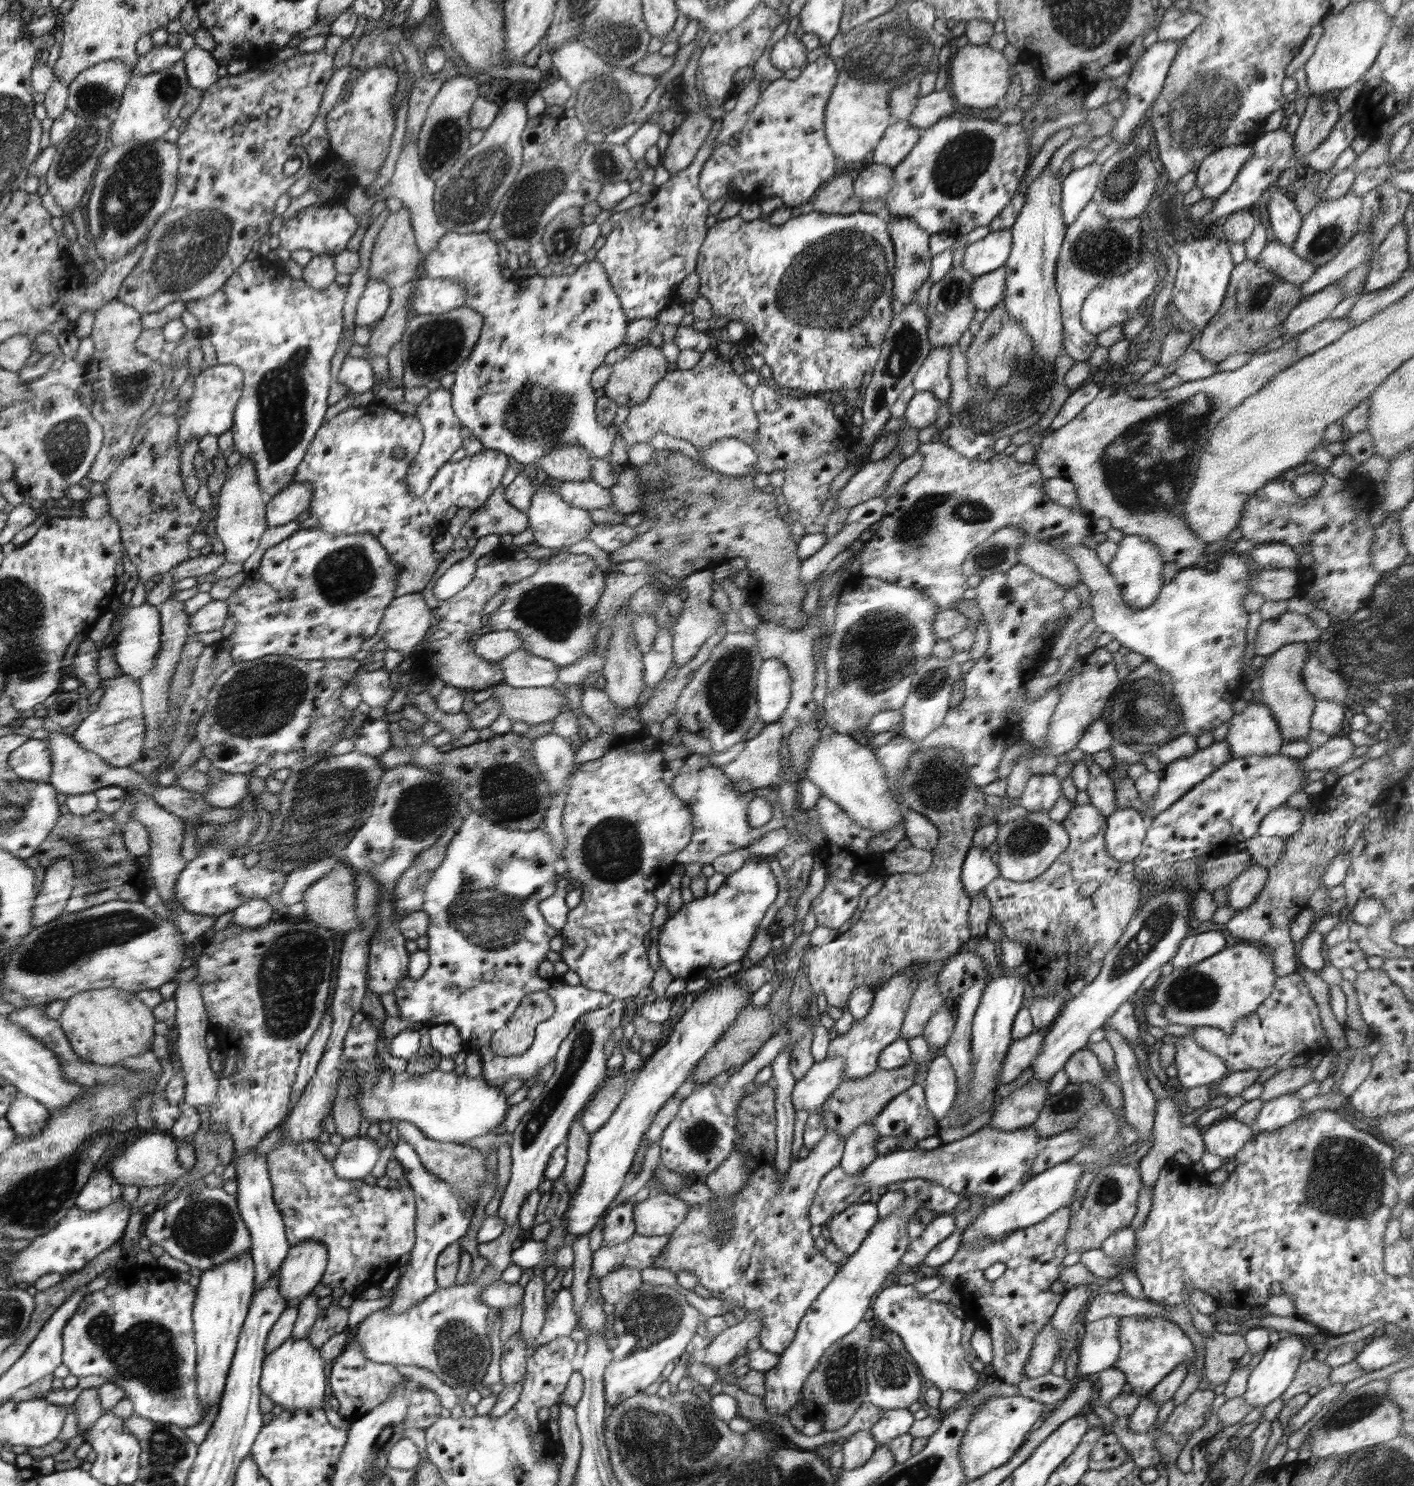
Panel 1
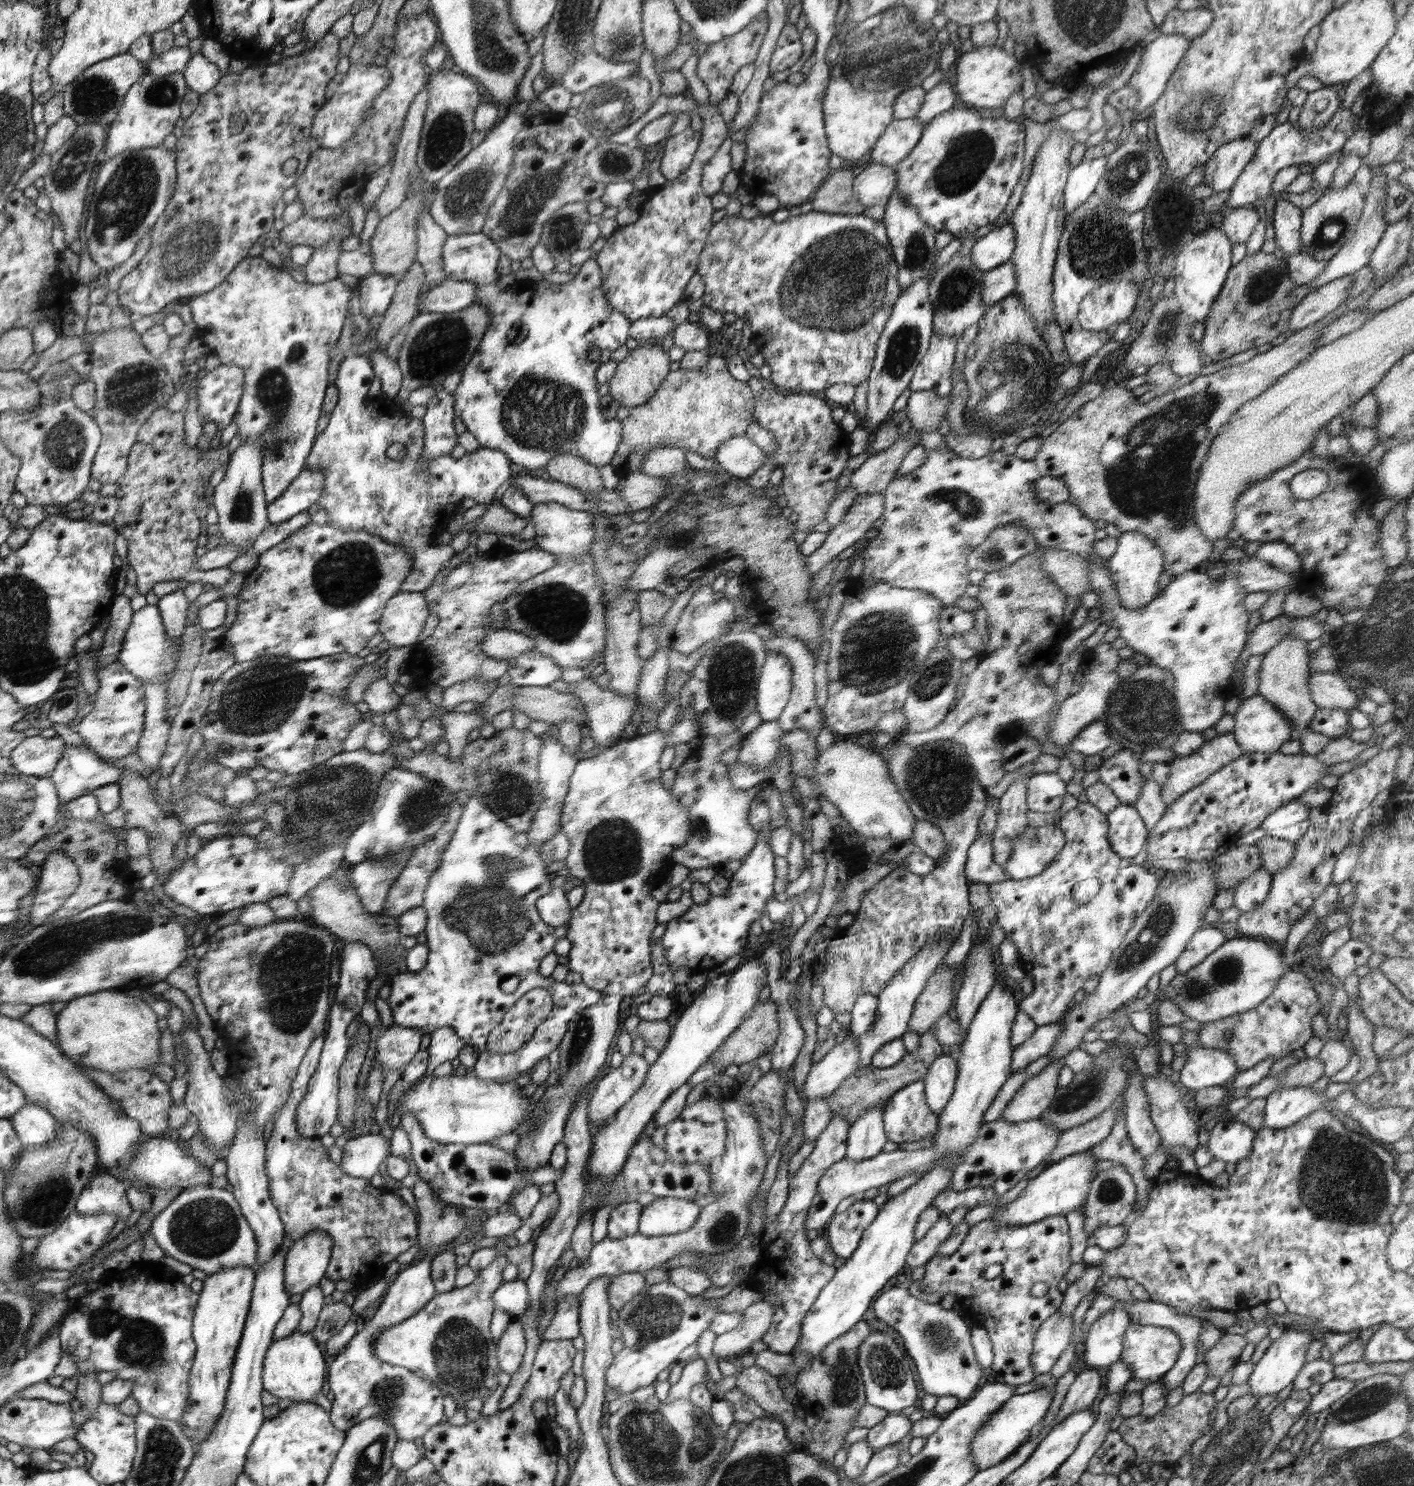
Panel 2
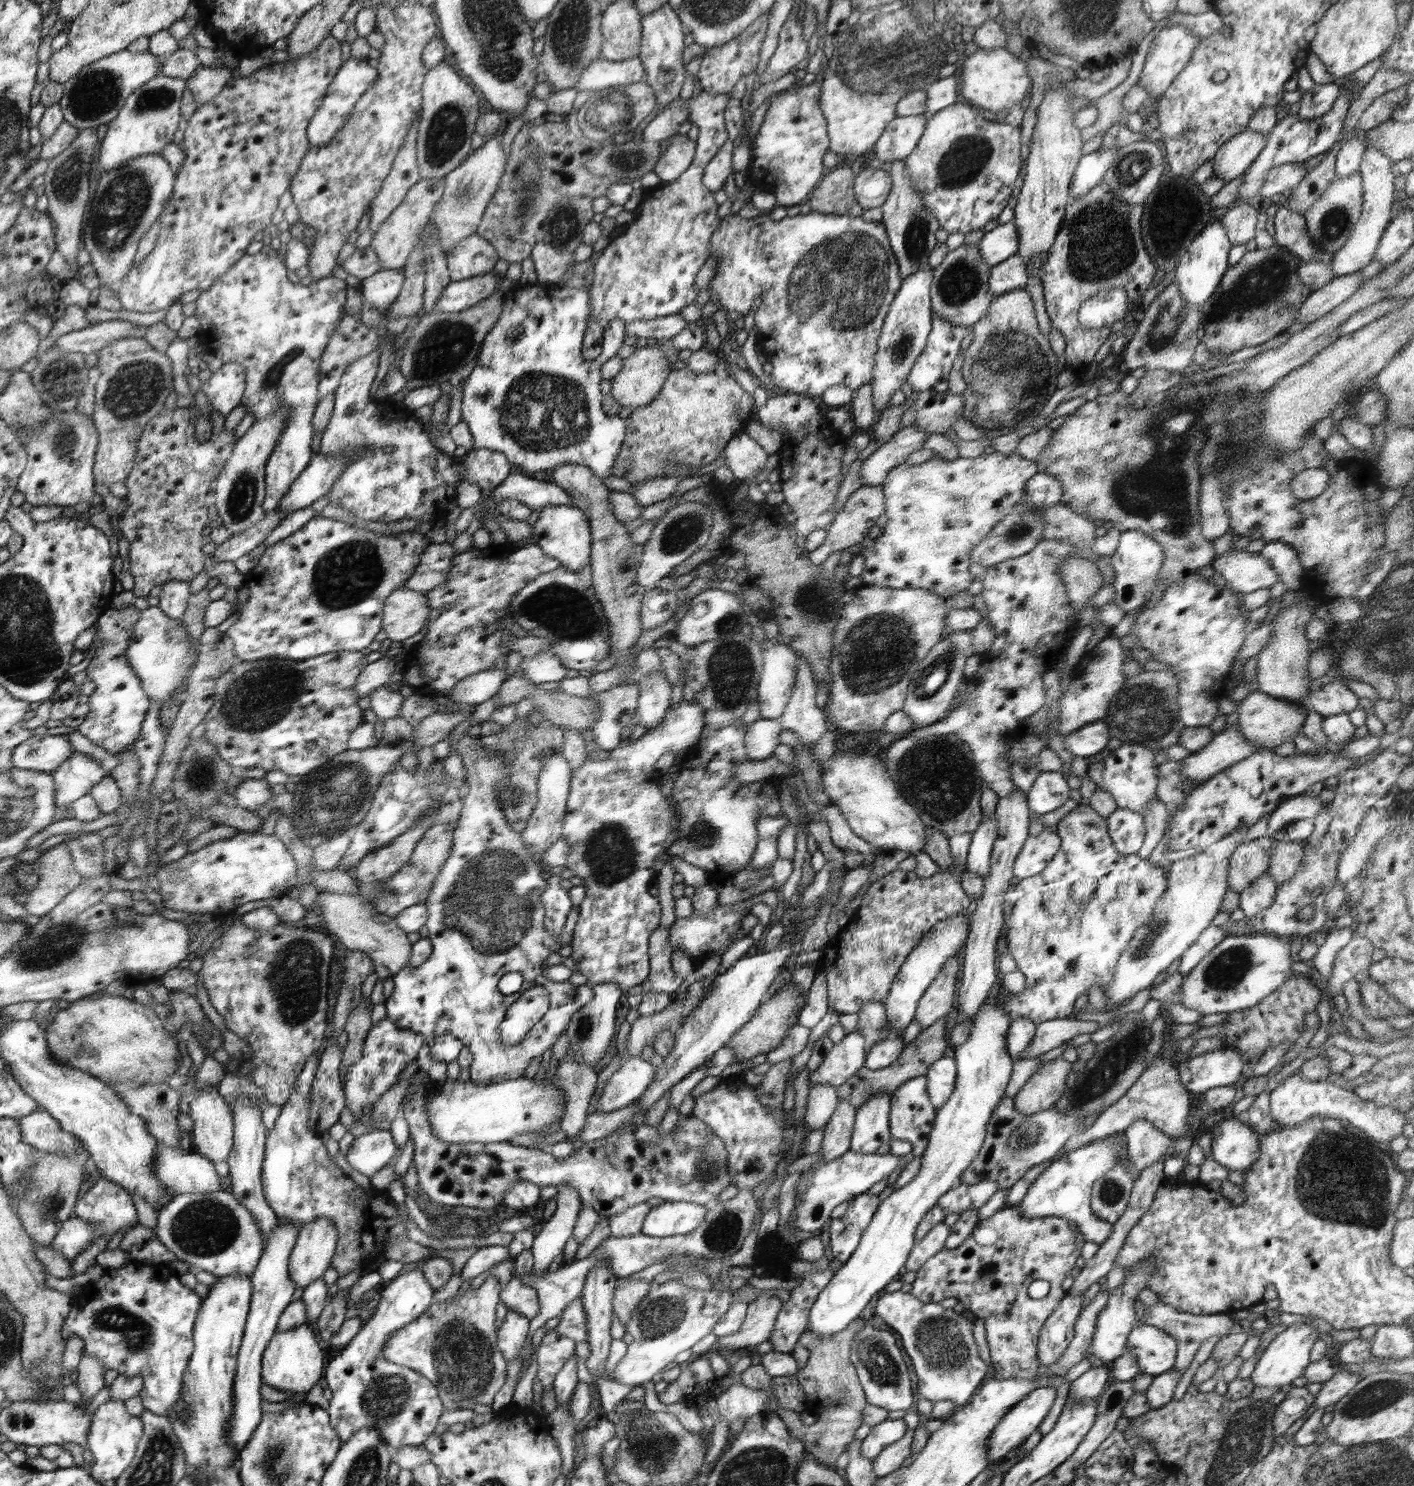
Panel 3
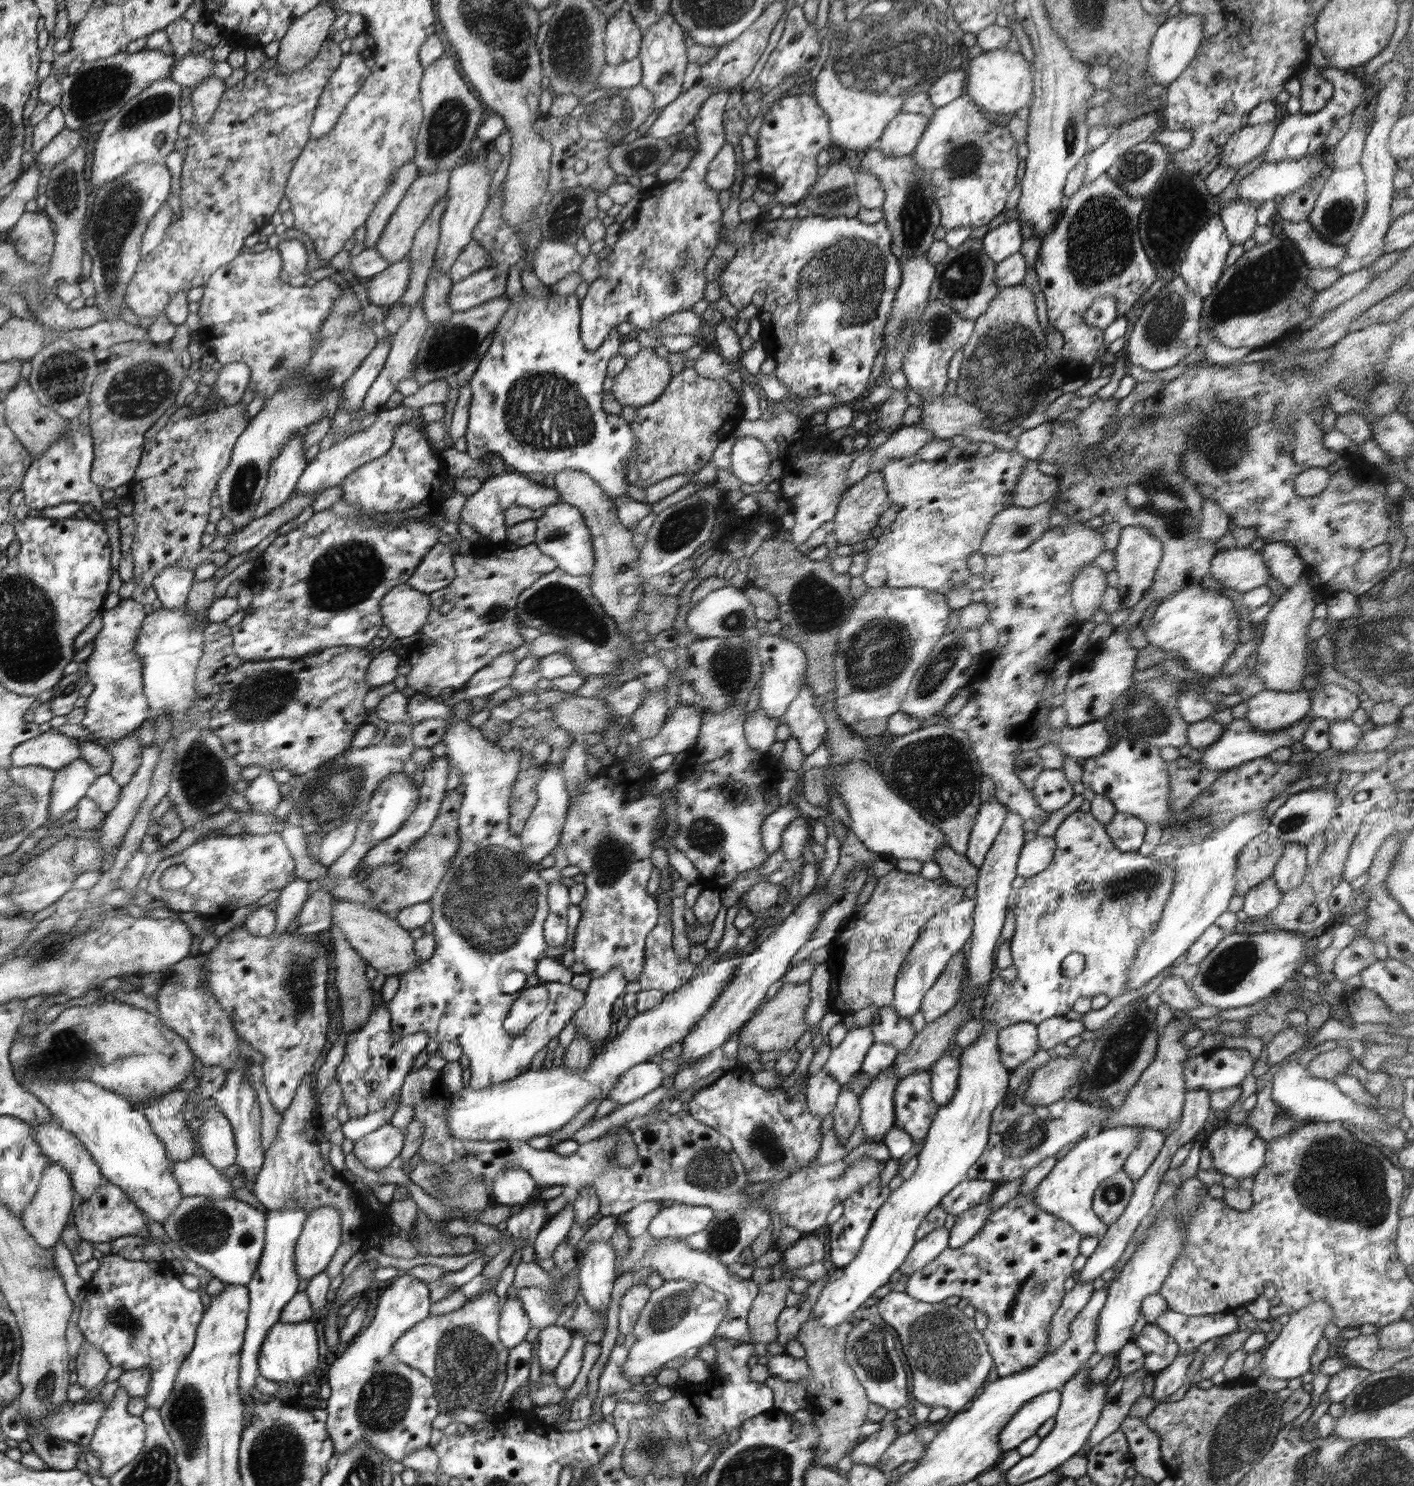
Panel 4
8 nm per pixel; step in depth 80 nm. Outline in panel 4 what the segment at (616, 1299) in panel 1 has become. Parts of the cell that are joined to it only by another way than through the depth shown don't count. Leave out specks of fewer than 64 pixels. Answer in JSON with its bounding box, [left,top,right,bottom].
[619,1283,652,1337]

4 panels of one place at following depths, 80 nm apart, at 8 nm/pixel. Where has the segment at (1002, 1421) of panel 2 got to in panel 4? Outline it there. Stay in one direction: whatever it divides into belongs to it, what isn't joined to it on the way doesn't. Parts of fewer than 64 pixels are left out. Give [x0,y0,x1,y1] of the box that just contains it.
[999,1390,1061,1454]

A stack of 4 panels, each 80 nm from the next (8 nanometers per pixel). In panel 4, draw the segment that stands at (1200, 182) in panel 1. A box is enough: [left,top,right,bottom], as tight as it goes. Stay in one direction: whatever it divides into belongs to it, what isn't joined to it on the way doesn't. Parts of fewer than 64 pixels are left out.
[1220,120,1280,171]

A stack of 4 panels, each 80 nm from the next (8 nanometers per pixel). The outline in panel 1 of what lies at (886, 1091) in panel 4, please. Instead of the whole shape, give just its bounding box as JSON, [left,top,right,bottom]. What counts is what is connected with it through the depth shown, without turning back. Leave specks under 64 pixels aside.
[840,1120,881,1175]

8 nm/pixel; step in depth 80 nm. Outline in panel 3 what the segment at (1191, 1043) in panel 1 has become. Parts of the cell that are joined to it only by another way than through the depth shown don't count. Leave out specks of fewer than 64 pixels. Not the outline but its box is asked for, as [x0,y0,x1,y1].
[1178,1046,1245,1095]

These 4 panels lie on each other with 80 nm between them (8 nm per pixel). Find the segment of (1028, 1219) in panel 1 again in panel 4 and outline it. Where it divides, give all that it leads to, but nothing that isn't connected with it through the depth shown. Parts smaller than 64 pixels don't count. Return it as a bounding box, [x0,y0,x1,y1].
[1032,1126,1141,1239]

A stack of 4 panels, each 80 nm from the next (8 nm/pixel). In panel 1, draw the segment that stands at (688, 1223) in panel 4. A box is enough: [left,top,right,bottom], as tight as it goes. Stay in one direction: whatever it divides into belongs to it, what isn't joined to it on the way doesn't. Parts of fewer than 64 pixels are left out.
[634,1193,691,1236]

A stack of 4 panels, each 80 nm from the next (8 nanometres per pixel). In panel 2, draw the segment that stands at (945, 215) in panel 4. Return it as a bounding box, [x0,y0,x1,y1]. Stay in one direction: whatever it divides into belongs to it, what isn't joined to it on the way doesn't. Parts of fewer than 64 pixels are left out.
[896,107,1026,237]

